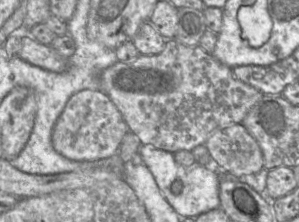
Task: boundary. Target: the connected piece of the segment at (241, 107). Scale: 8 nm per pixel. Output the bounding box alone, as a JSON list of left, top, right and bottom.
[100,39,264,153]

